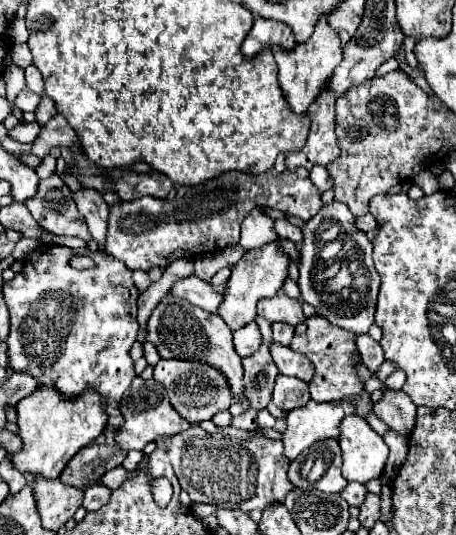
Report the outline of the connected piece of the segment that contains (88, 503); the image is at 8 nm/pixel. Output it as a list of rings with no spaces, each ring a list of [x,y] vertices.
[[[102,483],[100,485],[92,485],[92,489],[84,491],[84,503],[82,503],[82,507],[86,511],[96,511],[102,505],[106,505],[108,497],[110,497],[110,489],[108,487],[104,487]]]

